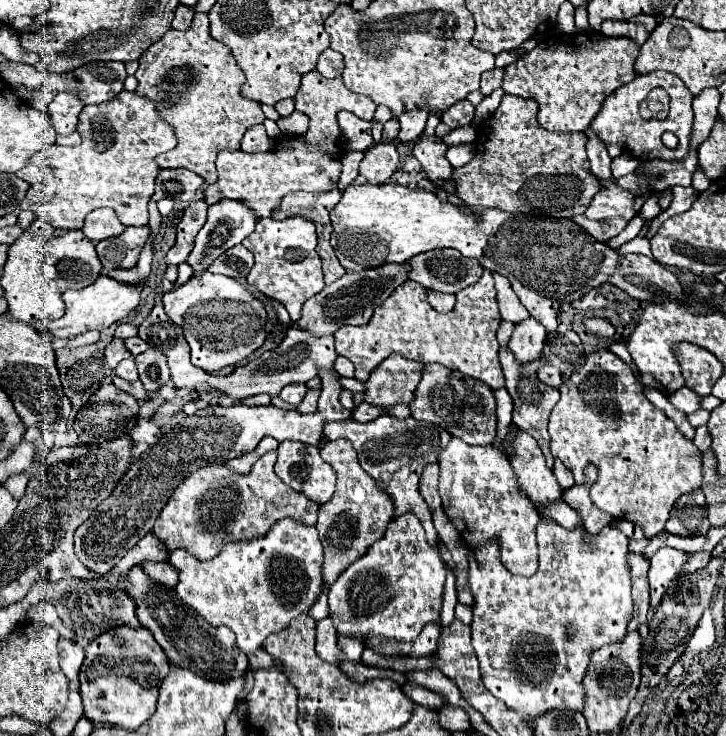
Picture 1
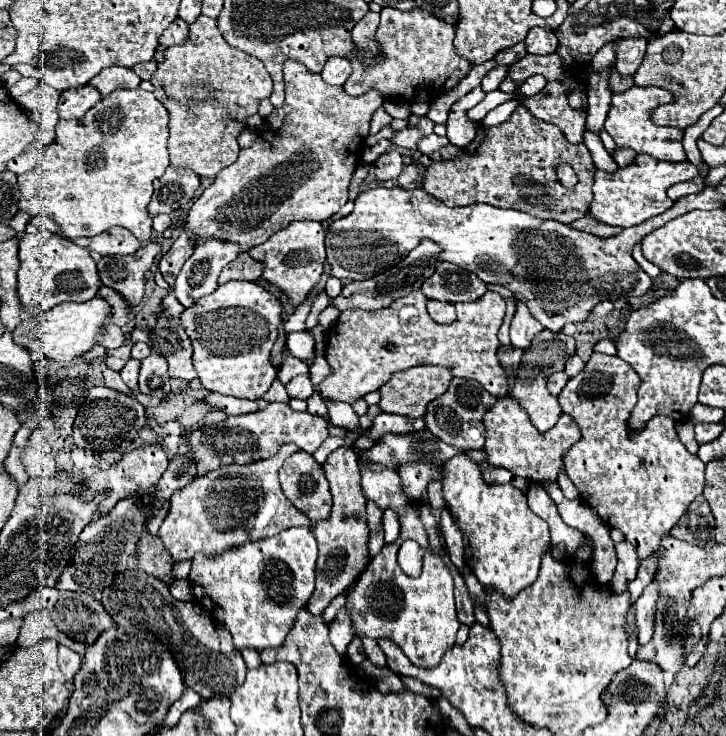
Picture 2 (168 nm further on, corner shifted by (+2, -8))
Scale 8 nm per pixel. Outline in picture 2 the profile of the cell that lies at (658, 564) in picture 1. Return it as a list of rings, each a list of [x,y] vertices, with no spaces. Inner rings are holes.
[[[654,580],[646,586],[638,602],[634,604],[634,618],[638,628],[638,644],[644,646],[652,638],[654,630],[654,600],[658,600],[658,590],[654,588]]]

